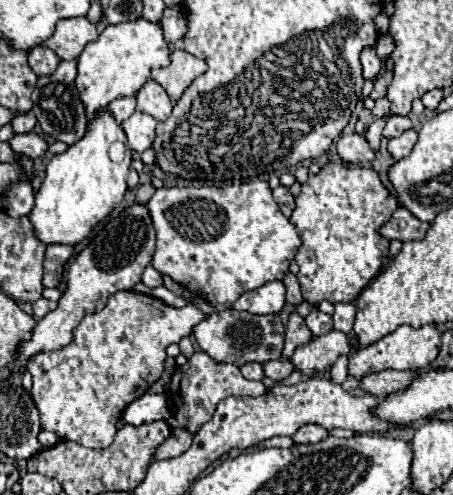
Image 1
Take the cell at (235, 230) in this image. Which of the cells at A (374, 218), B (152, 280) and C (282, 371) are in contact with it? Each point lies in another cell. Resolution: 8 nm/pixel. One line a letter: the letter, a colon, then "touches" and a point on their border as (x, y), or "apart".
A: touches (298, 234)
B: touches (156, 269)
C: apart

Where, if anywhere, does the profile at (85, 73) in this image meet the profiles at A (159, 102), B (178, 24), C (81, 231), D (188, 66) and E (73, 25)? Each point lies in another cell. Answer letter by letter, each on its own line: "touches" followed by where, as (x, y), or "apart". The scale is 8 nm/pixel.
A: touches (142, 85)
B: touches (164, 35)
C: touches (98, 109)
D: touches (162, 66)
E: touches (89, 42)

